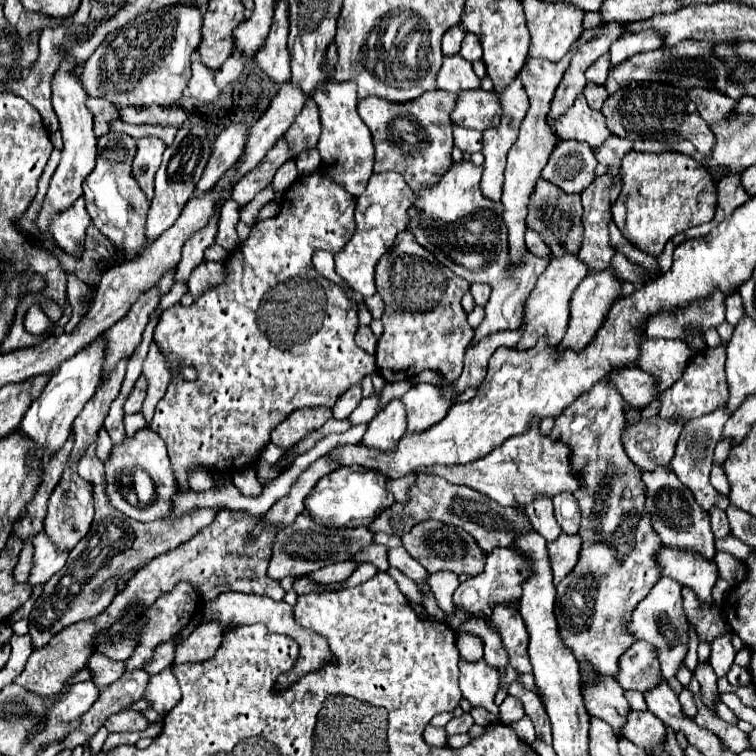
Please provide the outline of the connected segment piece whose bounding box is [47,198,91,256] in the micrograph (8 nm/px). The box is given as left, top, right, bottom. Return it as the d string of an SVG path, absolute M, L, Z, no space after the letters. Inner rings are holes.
M79 198L67 210L51 216L51 226L47 232L53 236L57 246L61 246L65 252L71 252L75 256L83 248L85 230L89 224L91 218L85 210L85 200Z

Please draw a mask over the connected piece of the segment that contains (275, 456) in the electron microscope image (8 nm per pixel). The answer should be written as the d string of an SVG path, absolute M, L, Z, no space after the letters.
M269 442L267 446L263 446L263 454L261 454L261 460L265 460L265 462L277 462L281 456L285 454L285 450L283 448L277 448L273 442Z

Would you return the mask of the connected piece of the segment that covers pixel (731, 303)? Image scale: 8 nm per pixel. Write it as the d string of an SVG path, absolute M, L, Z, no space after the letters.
M735 292L735 294L729 294L729 296L727 296L727 300L725 300L725 304L727 304L725 320L727 320L731 326L735 326L735 322L739 322L739 318L745 318L743 302L741 302L741 298L739 298L739 294L737 294L737 292Z

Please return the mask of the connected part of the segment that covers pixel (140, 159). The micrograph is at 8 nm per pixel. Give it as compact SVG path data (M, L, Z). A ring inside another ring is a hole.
M145 136L145 138L137 140L133 176L149 200L153 198L153 178L155 178L155 170L159 168L165 148L167 146L163 144L163 140L159 140L155 136Z

